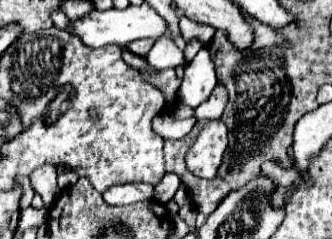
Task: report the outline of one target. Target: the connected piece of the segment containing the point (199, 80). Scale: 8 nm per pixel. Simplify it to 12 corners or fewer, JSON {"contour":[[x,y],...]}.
{"contour":[[209,50],[185,66],[179,102],[201,106],[217,84]]}

